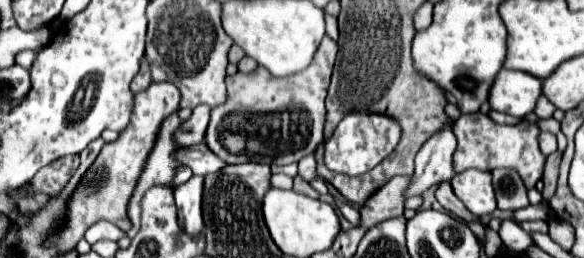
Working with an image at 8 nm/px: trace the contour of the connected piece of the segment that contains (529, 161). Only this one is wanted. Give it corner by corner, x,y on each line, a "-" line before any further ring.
482,112
462,114
452,128
458,148
454,152
454,170
464,172
468,168
476,170
494,170
494,168
512,168
520,174
526,188
534,188
536,182
542,178
546,156
538,148
540,128
538,124
518,122
514,126
500,126
492,118

